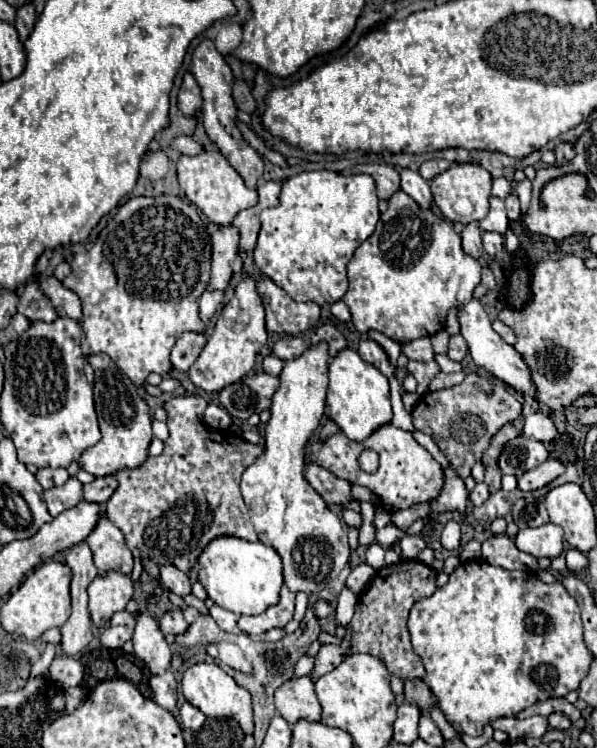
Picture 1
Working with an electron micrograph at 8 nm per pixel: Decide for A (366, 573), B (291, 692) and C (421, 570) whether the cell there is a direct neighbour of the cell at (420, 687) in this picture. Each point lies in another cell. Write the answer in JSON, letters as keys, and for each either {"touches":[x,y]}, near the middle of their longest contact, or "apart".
{"A":"apart","B":"apart","C":{"touches":[413,678]}}

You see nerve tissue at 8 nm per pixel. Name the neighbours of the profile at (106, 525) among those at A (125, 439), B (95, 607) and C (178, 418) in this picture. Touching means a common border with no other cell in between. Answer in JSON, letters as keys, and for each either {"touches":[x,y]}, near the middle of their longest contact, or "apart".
{"A":"apart","B":{"touches":[115,570]},"C":{"touches":[121,532]}}

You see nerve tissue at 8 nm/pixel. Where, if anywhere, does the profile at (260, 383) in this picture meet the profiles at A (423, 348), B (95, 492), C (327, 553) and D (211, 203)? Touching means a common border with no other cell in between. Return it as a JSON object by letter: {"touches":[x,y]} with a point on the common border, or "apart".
{"A":"apart","B":"apart","C":{"touches":[274,392]},"D":"apart"}

